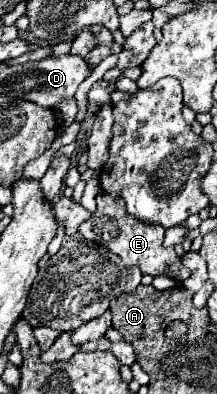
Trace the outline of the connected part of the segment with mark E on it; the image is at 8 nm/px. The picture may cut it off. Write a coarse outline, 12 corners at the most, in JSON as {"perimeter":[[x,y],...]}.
{"perimeter":[[99,193],[79,227],[87,241],[143,275],[190,275],[165,229],[131,217],[121,197]]}

